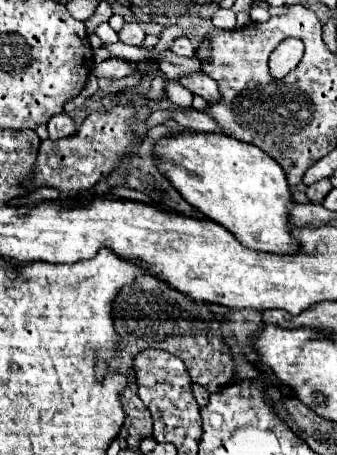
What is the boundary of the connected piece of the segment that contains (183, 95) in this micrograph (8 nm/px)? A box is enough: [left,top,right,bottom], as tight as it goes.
[166,81,194,108]

